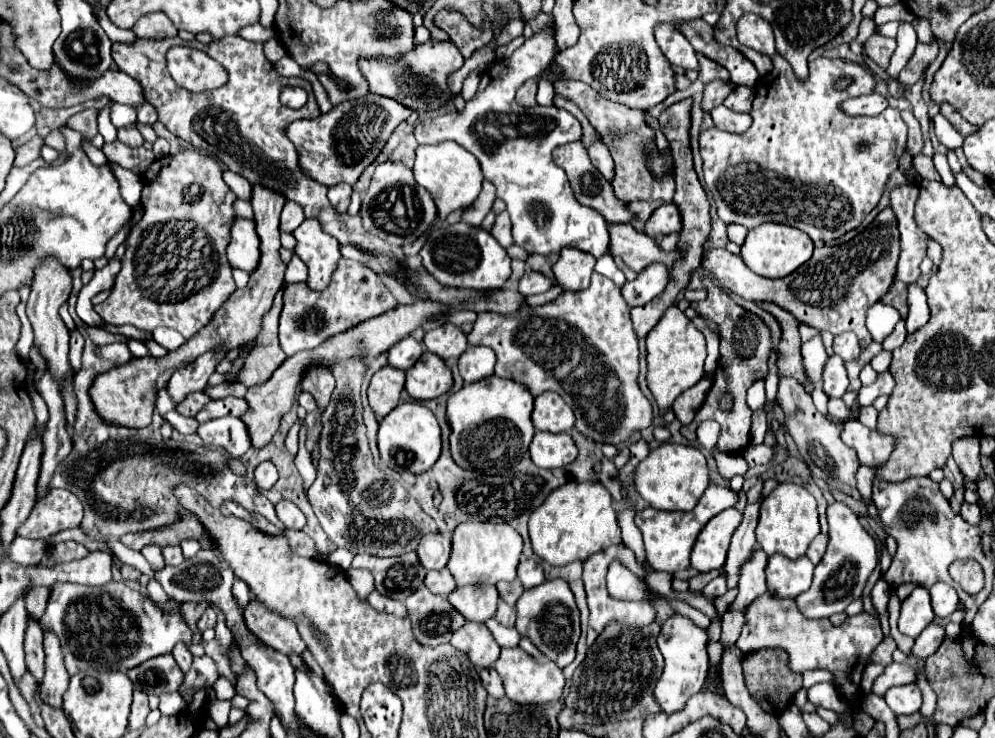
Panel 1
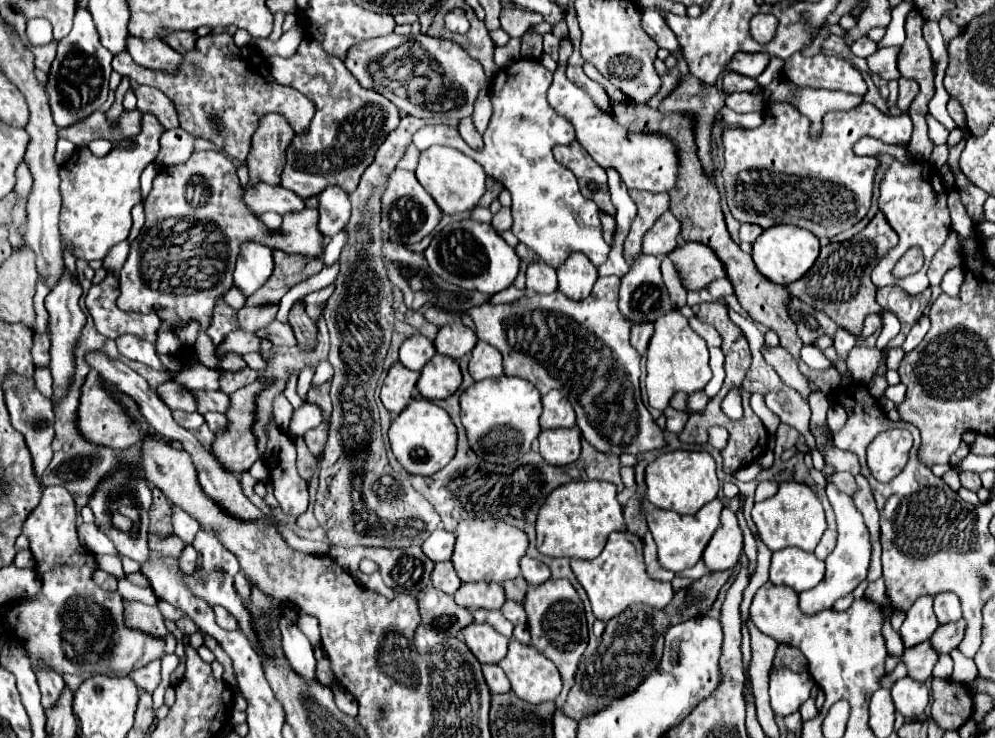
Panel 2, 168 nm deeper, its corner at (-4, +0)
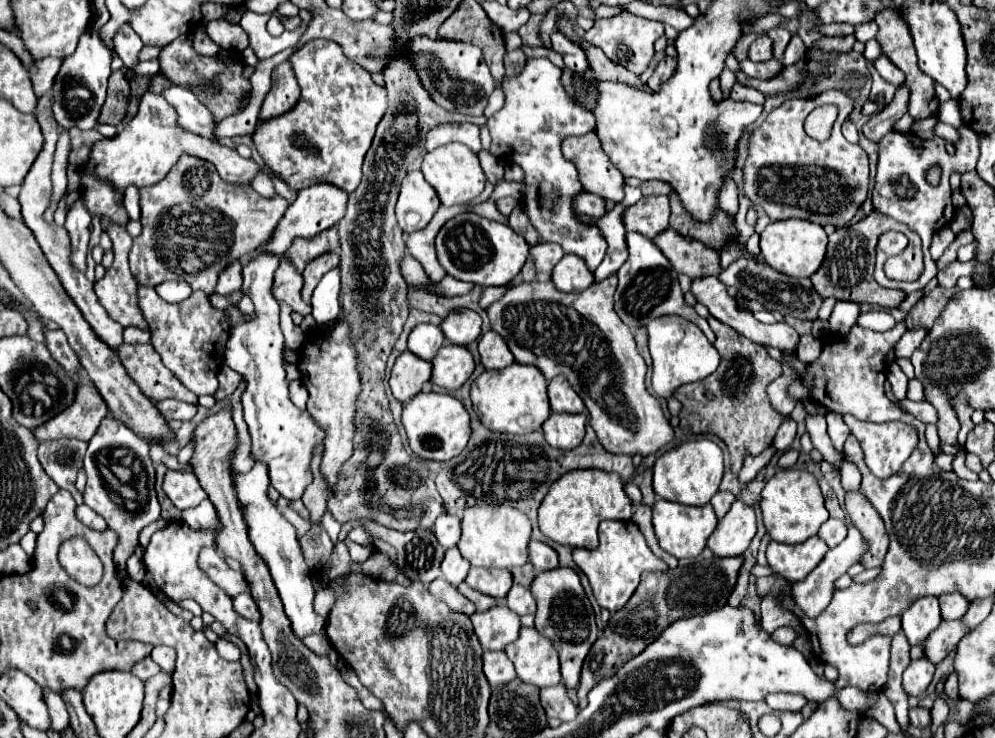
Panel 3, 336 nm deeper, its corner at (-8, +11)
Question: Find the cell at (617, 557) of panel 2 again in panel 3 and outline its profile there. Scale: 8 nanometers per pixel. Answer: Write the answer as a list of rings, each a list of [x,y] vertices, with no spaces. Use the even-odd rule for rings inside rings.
[[[604,520],[598,532],[600,532],[598,548],[594,550],[574,548],[574,562],[588,576],[598,604],[610,612],[616,612],[630,600],[630,596],[638,588],[642,572],[664,572],[668,570],[668,566],[666,562],[652,554],[644,540],[644,534],[632,520],[630,522]]]

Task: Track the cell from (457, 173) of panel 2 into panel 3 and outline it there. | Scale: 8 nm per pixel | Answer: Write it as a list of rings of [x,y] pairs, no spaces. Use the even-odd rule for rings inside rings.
[[[460,142],[444,144],[432,152],[426,152],[422,160],[422,174],[426,182],[438,192],[438,198],[444,206],[468,204],[472,198],[476,198],[484,190],[484,184],[486,184],[486,176],[484,176],[484,170],[480,168],[478,154]]]

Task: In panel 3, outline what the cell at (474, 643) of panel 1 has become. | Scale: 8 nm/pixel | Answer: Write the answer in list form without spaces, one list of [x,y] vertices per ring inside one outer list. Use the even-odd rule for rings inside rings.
[[[506,604],[494,606],[486,612],[474,612],[470,620],[484,650],[504,650],[506,644],[518,638],[520,616]]]

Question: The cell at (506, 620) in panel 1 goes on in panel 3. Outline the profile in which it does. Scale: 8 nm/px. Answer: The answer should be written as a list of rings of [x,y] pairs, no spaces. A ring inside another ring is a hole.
[[[514,584],[506,596],[506,606],[510,610],[514,610],[516,614],[534,614],[536,612],[536,602],[530,594],[528,588],[520,586],[520,584]]]

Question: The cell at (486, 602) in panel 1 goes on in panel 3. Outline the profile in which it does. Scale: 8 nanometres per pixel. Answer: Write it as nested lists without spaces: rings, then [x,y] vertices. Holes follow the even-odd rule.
[[[472,568],[466,576],[466,584],[492,598],[504,598],[512,586],[512,574],[498,568]]]

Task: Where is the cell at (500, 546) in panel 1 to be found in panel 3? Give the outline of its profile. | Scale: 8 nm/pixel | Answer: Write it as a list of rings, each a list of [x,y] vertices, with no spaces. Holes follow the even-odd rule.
[[[472,506],[462,516],[462,538],[458,542],[460,554],[470,560],[472,566],[482,568],[512,568],[528,562],[530,520],[526,514],[512,506]]]

